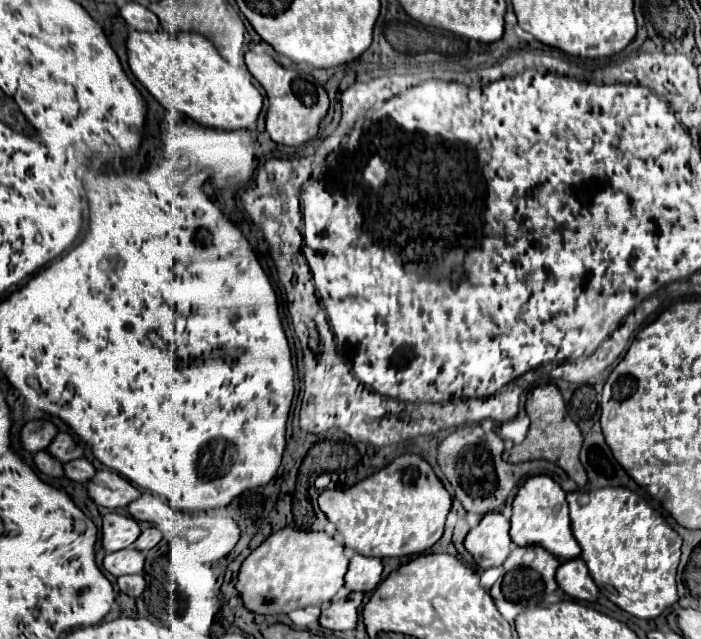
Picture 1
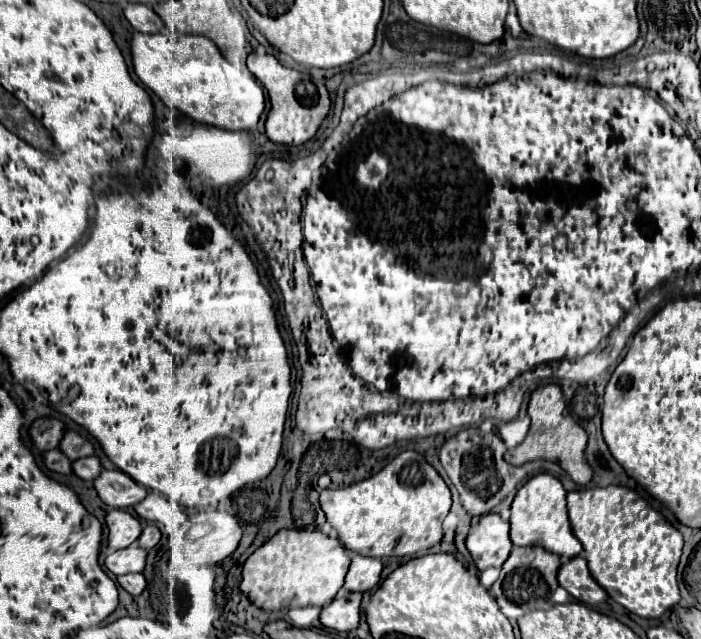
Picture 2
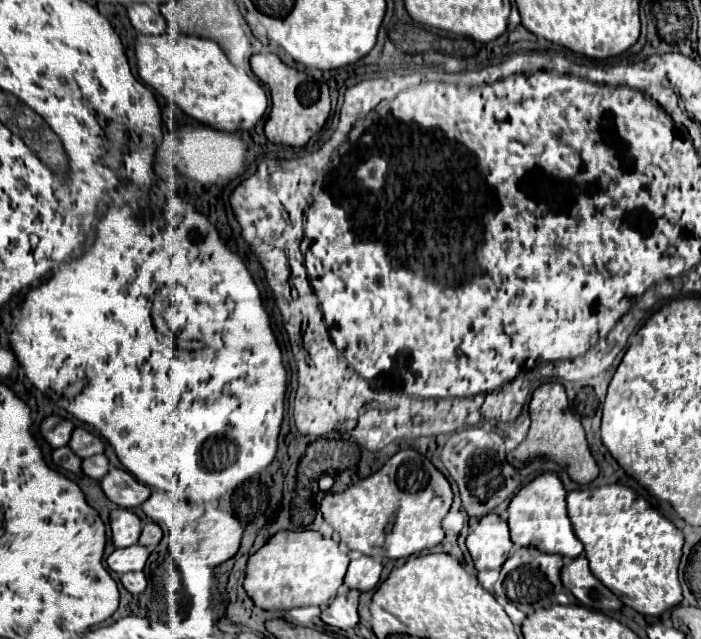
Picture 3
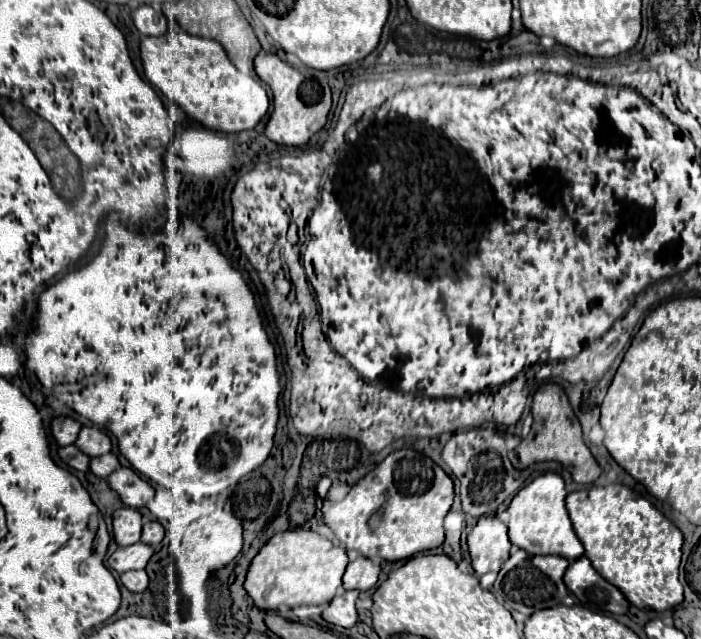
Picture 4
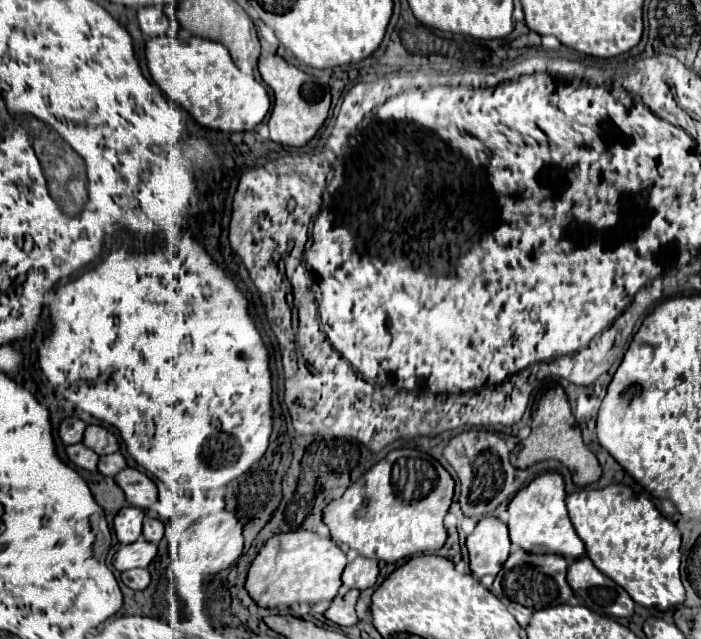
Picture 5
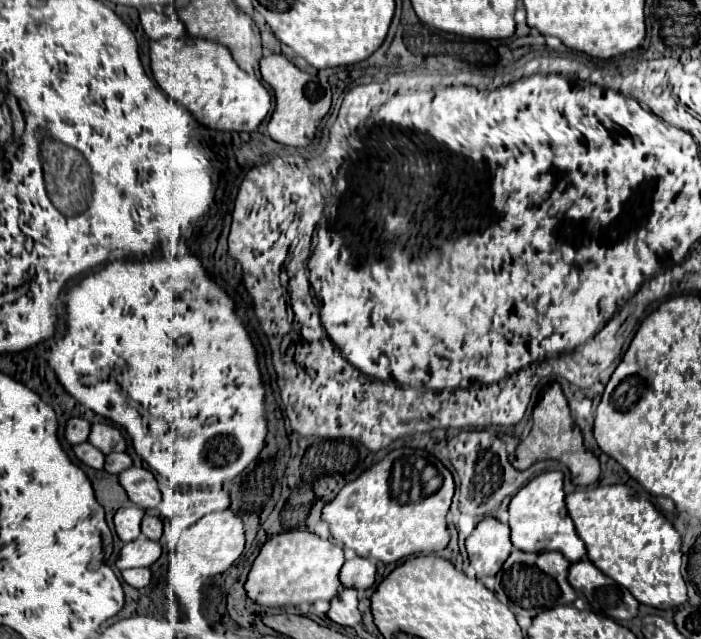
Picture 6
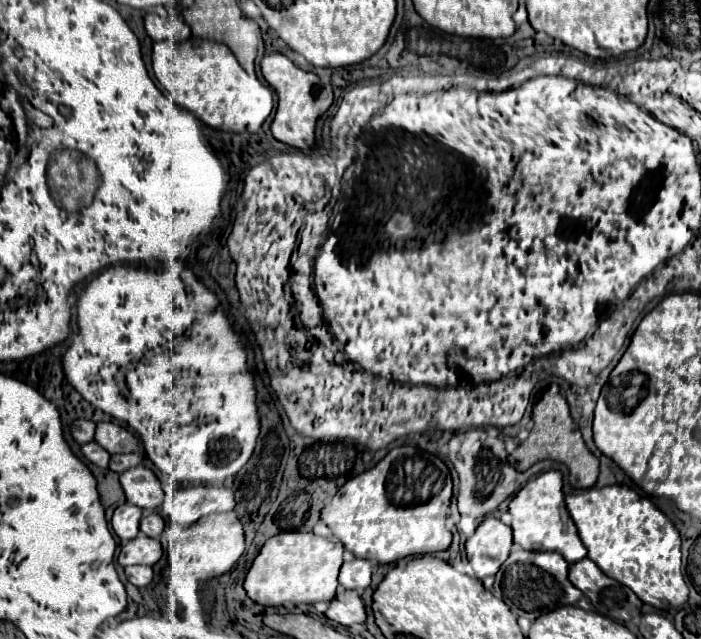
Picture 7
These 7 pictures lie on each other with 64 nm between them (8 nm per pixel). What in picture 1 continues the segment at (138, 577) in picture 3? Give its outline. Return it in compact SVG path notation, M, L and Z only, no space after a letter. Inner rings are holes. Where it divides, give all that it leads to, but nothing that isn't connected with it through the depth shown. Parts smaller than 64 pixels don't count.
M132 574L132 576L120 576L118 578L118 586L120 586L120 592L136 598L142 594L146 582L142 578L142 574Z

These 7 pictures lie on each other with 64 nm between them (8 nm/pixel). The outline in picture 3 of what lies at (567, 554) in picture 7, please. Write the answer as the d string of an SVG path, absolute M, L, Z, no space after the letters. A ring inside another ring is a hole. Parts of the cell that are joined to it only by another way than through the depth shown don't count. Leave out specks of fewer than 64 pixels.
M542 474L536 480L528 482L520 492L512 498L508 506L508 528L510 538L516 546L524 548L536 548L540 552L552 552L560 554L566 560L574 560L582 554L582 544L574 536L574 530L570 526L570 520L566 516L566 490L558 476L554 474Z

